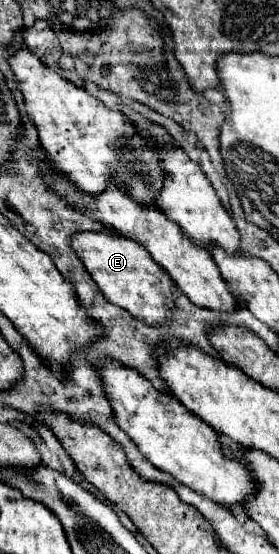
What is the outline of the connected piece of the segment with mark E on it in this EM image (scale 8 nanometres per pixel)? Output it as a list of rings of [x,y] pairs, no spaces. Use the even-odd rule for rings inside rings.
[[[79,233],[71,241],[73,251],[85,265],[91,279],[97,283],[101,293],[113,305],[133,313],[145,323],[163,323],[167,315],[175,311],[173,307],[173,279],[151,259],[151,255],[121,235],[111,233]]]

